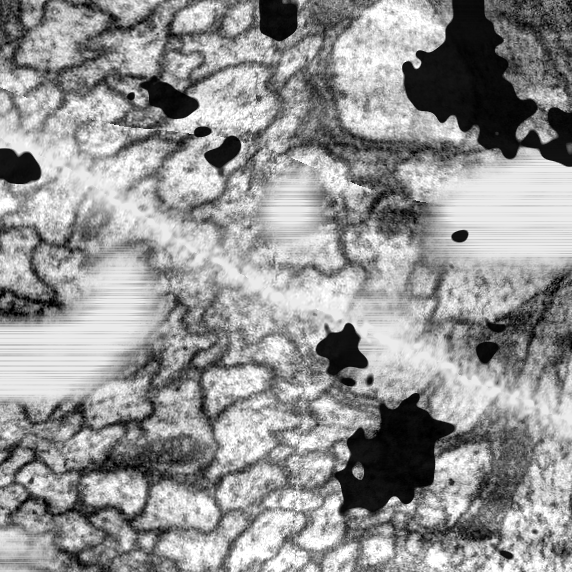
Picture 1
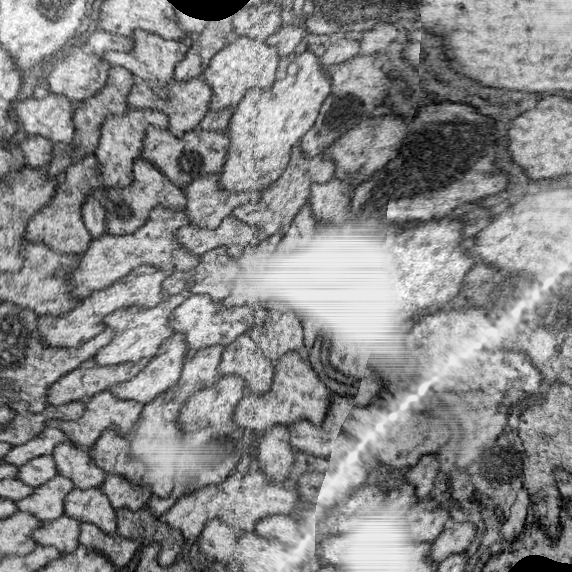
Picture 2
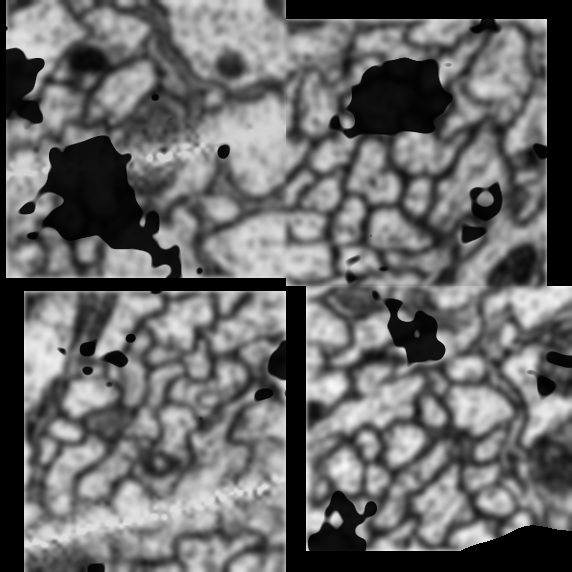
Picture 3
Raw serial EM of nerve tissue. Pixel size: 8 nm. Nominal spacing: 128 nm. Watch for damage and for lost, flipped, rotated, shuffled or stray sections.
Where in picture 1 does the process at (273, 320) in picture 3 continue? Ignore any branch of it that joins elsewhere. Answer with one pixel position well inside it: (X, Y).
(255, 44)

